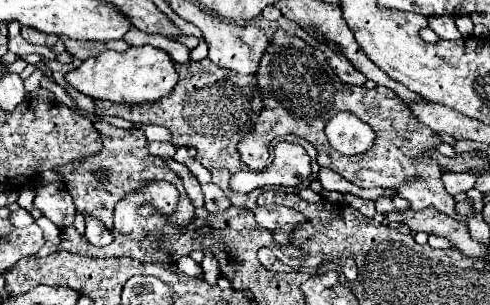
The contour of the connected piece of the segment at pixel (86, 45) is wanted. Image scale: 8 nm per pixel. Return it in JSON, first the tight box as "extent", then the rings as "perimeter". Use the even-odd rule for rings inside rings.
{"extent":[61,37,129,61],"perimeter":[[[61,37],[61,41],[65,43],[65,51],[81,61],[99,55],[101,51],[113,49],[113,51],[125,51],[129,45],[119,39],[119,41],[71,41],[69,37]]]}

